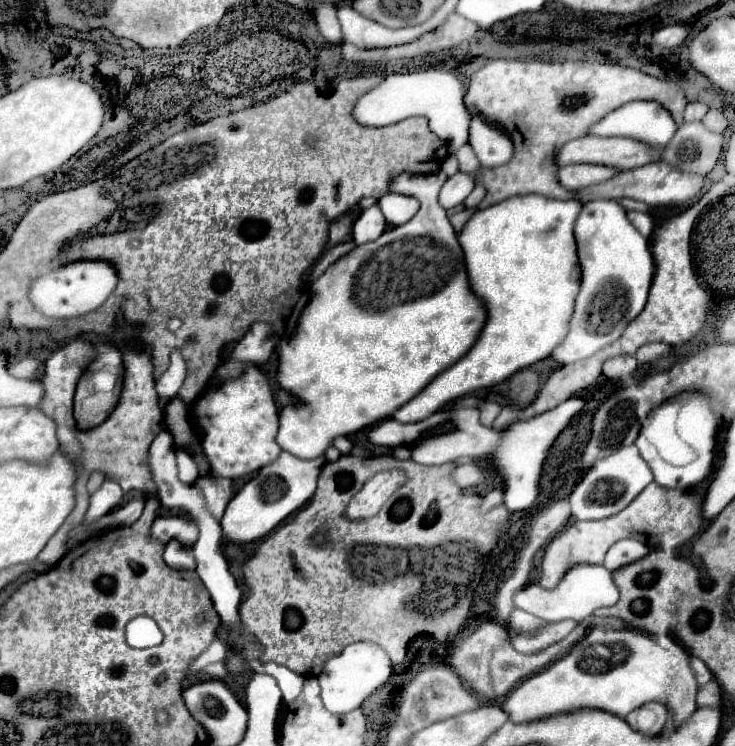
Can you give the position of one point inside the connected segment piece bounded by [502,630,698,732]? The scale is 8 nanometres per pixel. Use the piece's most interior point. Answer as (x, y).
(580, 680)

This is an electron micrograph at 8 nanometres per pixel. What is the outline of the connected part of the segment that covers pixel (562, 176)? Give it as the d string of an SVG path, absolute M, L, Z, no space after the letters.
M570 164L558 170L558 182L566 190L580 190L590 184L604 182L606 178L612 178L616 170L606 166L590 166L590 164Z

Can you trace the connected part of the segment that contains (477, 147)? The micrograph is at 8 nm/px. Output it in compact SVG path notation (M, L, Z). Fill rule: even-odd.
M480 116L472 118L468 144L484 168L507 164L513 156L513 143L508 135L486 124Z

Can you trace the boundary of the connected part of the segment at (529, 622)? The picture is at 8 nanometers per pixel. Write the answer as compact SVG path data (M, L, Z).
M518 608L508 616L508 630L510 632L520 632L520 630L524 630L524 632L536 632L544 624L546 622L542 618L536 618L536 616L532 616L532 614L524 612L524 610L518 610Z

